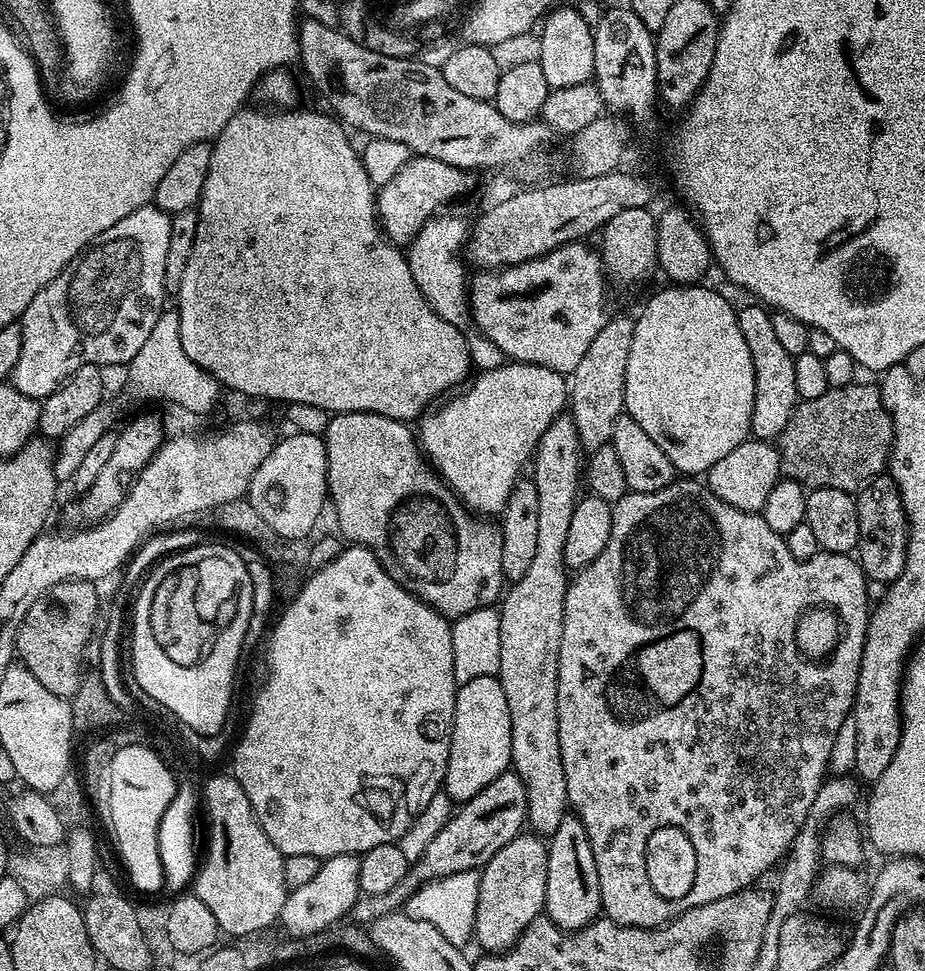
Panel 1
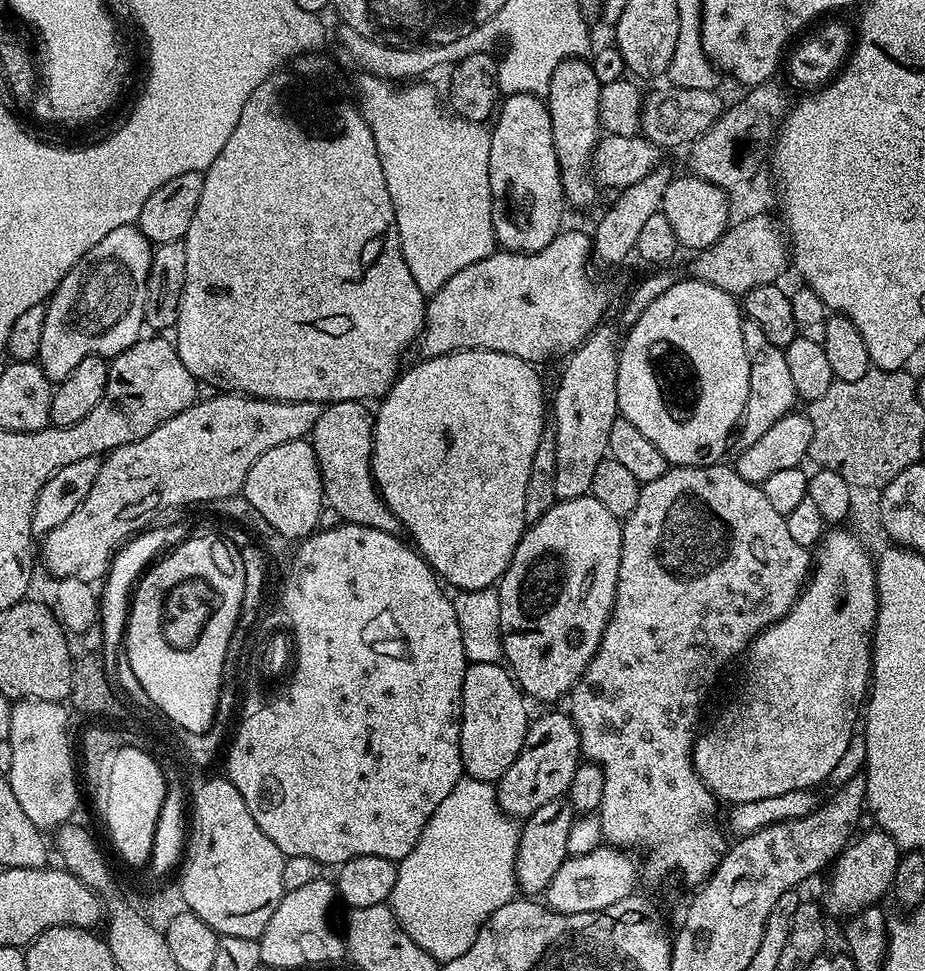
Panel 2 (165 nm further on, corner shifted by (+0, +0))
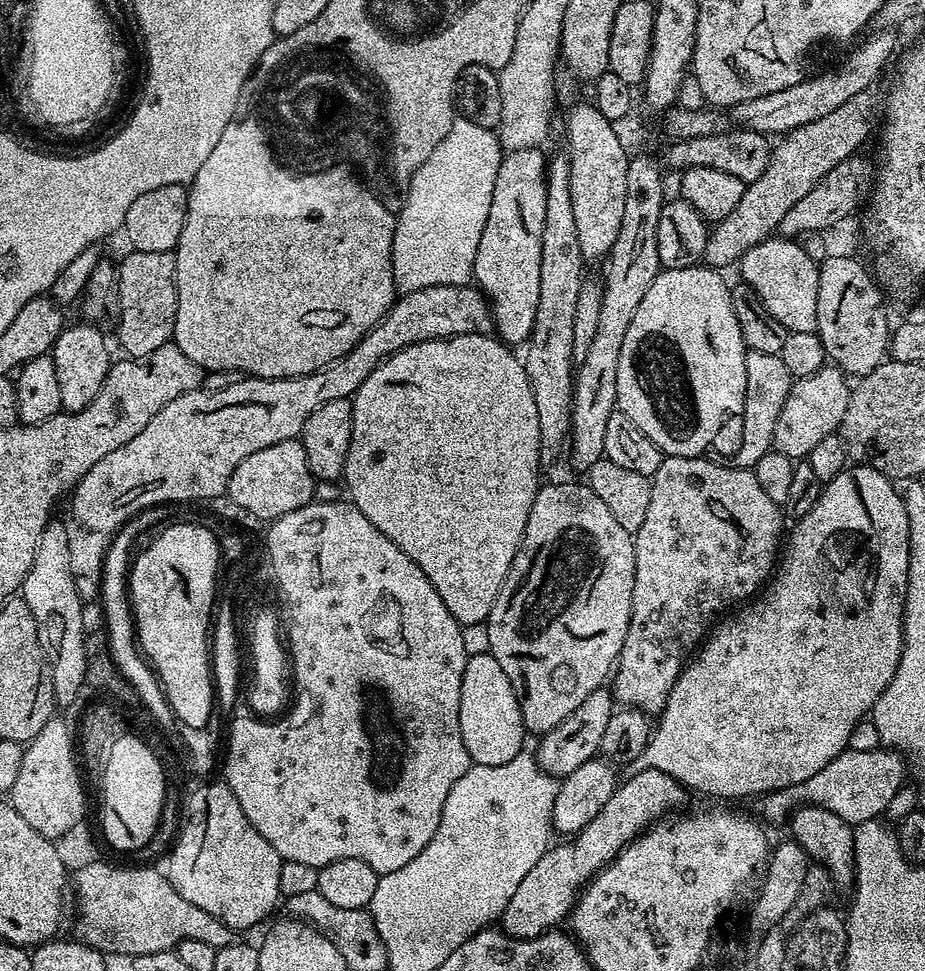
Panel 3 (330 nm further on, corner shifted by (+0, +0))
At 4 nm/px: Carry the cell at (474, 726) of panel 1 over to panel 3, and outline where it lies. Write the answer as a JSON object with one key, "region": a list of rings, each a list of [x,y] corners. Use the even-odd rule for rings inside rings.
{"region":[[[491,652],[469,656],[466,670],[462,670],[460,725],[462,742],[466,742],[473,764],[502,766],[525,751],[526,729],[520,703],[510,686],[510,678],[506,678],[502,666],[498,666],[498,658],[494,658]]]}

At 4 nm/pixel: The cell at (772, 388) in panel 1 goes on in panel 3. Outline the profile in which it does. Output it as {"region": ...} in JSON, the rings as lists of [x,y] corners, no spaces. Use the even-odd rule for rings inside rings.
{"region":[[[746,351],[746,394],[742,413],[744,425],[740,428],[740,445],[737,446],[731,460],[735,467],[755,469],[758,458],[773,451],[774,425],[778,422],[778,413],[782,411],[782,405],[786,402],[786,394],[790,394],[793,379],[780,355]]]}

